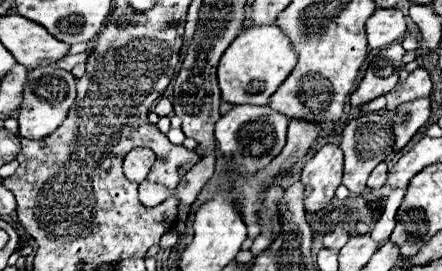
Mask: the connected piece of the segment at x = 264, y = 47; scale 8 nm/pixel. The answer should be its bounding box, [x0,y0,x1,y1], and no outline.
[217,26,297,106]

